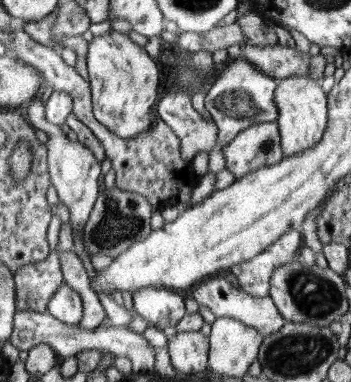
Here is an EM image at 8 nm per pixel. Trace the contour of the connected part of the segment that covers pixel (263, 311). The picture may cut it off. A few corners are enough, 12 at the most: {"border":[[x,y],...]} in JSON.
{"border":[[221,276],[192,298],[216,317],[235,318],[262,336],[286,323],[270,295],[254,298]]}

